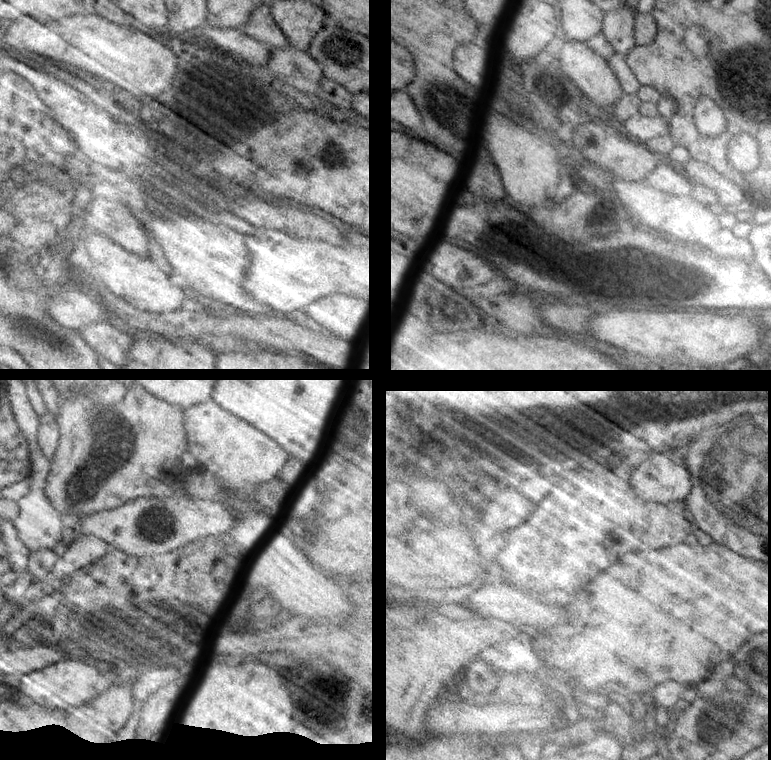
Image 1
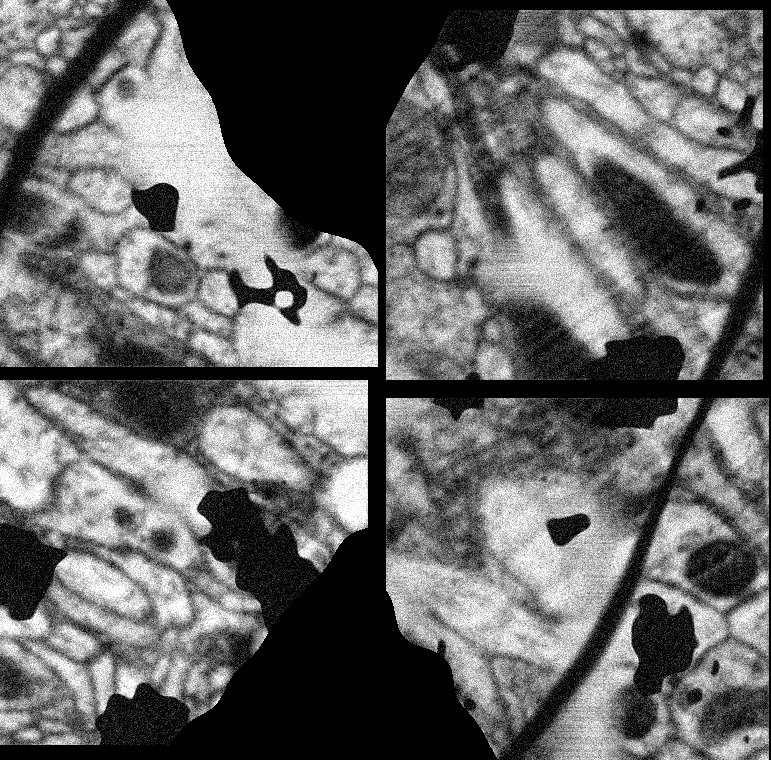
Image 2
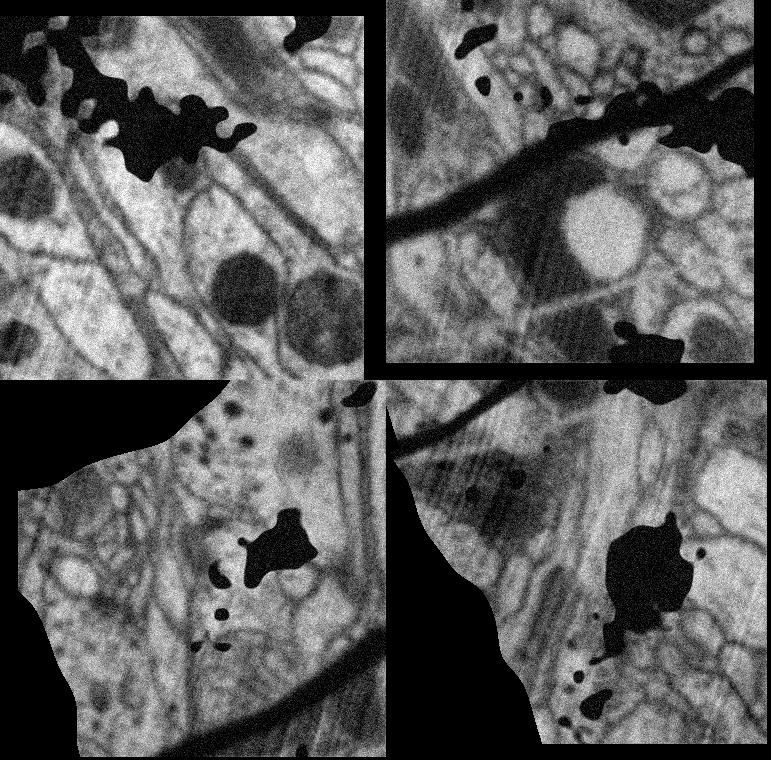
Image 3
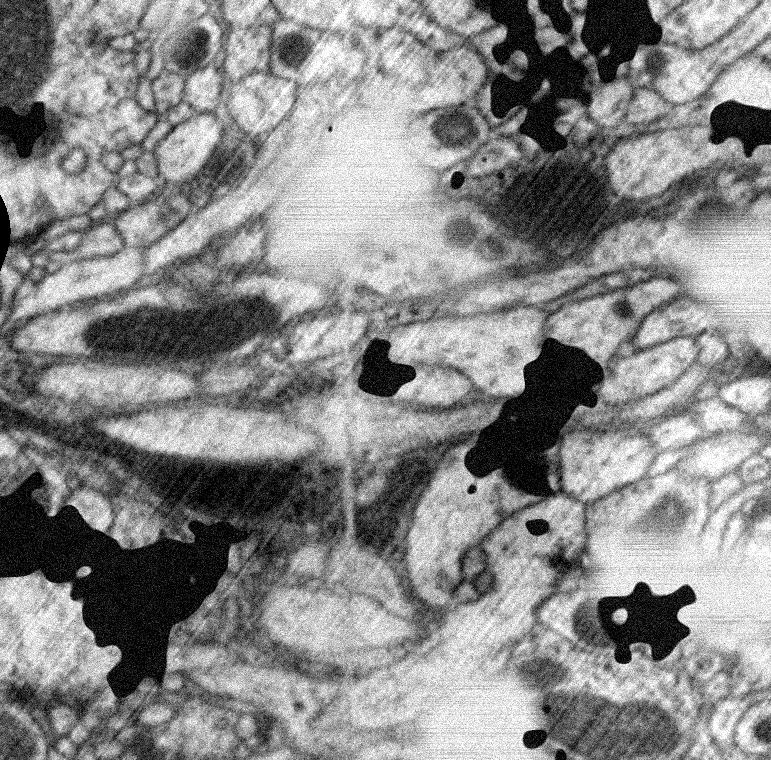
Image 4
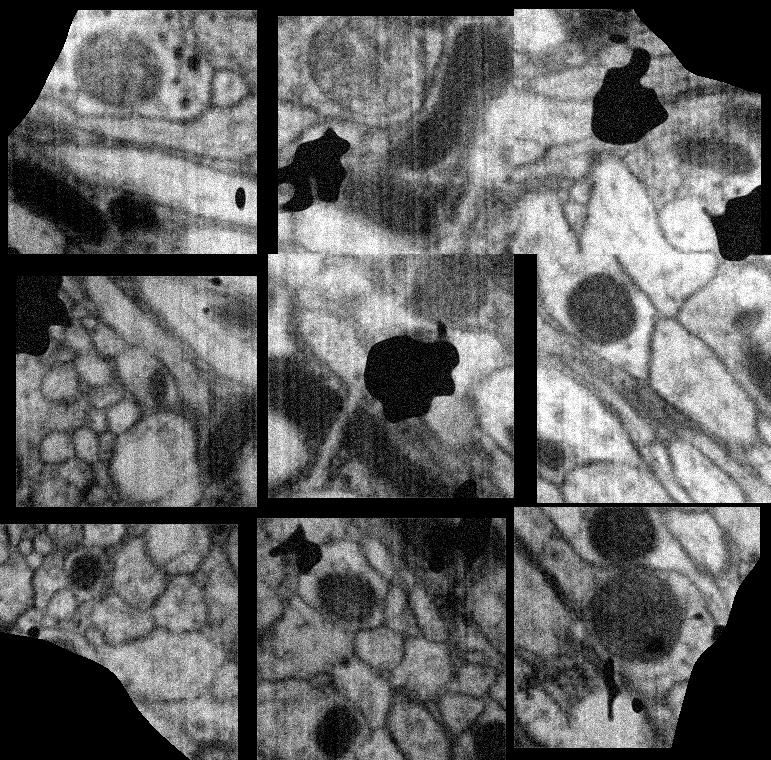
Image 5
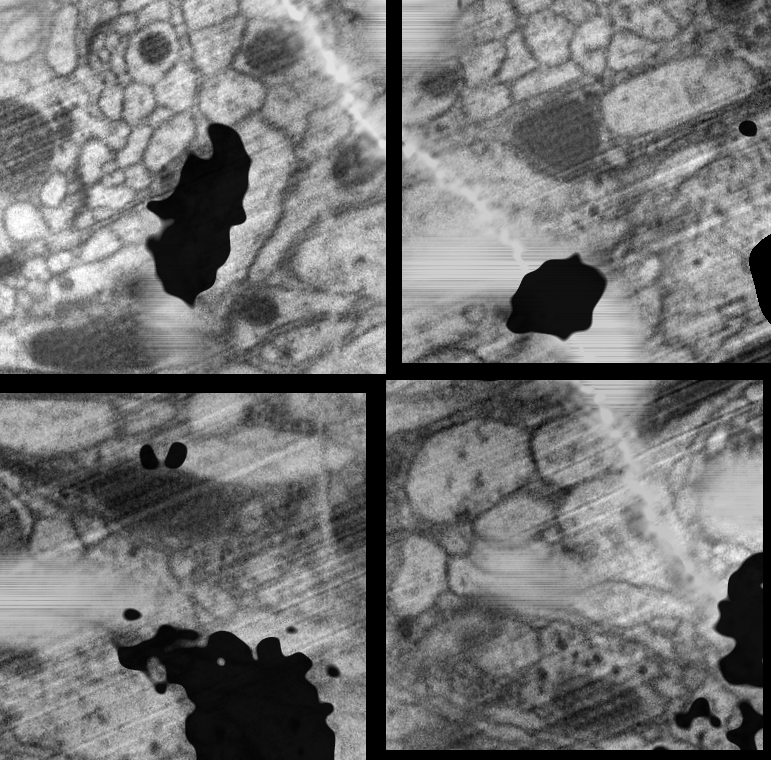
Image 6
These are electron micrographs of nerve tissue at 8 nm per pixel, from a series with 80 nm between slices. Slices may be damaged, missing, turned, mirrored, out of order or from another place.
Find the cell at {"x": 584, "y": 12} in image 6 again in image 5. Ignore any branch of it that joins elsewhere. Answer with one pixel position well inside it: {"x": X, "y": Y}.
{"x": 462, "y": 711}

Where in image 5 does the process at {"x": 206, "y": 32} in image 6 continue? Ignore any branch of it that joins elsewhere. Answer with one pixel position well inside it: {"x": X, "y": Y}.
{"x": 139, "y": 582}

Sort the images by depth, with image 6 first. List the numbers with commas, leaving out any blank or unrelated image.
6, 1, 4, 2, 5, 3

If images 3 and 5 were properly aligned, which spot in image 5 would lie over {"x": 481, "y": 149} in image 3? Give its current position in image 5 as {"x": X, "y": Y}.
{"x": 163, "y": 306}

